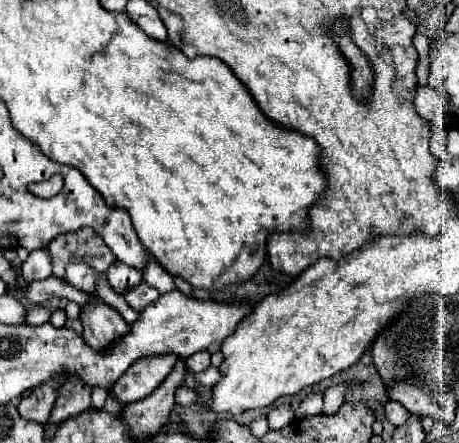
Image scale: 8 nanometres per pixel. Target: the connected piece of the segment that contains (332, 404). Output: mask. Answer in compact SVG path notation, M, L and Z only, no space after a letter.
M349 384L343 386L335 386L335 388L327 388L323 394L323 414L335 414L339 410L339 406L345 400L345 392L347 392Z

